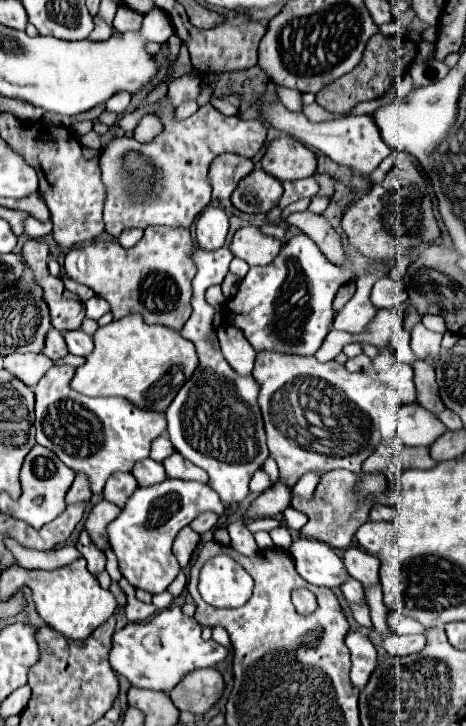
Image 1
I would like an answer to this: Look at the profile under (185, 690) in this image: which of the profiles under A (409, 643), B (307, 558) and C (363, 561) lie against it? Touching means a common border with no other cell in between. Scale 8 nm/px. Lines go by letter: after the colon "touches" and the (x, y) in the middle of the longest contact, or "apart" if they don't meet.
A: apart
B: apart
C: apart

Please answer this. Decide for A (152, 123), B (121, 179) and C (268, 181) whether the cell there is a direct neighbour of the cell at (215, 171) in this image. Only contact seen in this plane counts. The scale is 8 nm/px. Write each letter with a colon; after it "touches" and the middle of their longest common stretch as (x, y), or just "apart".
A: apart
B: touches (216, 158)
C: touches (240, 180)

